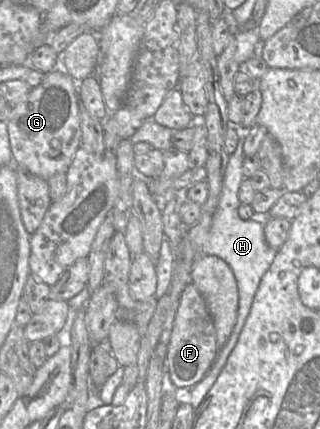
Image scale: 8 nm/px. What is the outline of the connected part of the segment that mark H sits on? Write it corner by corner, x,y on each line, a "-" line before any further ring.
230,120
227,122
227,127
236,131
239,138
238,145
235,152
230,155
227,168
225,170
218,208
212,218
209,240
204,244
202,251
204,255
213,255
223,259
232,269
237,282
239,307
237,312
237,321
228,341
219,350
217,357
207,374
190,390
190,404
194,408
196,408
201,403
202,399
210,390
218,378
222,368
224,367
228,356
235,347
247,316
250,312
253,298
258,289
261,278
271,266
277,252
267,244
264,236
263,224
254,220
242,220
239,217
238,208
241,203
238,197
238,191
241,182
244,180
242,171
242,165
245,156
243,152
243,144
251,128
244,127
241,124
232,122

